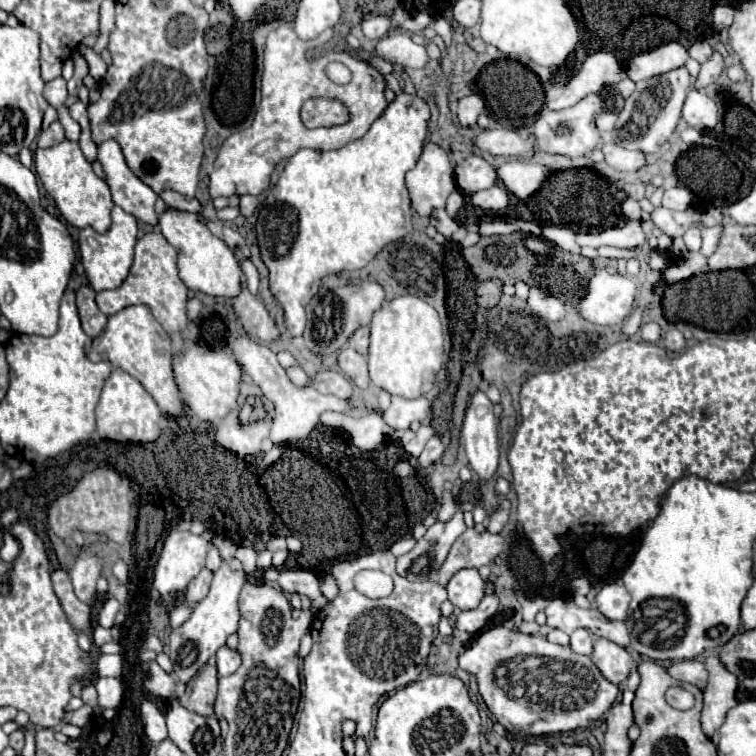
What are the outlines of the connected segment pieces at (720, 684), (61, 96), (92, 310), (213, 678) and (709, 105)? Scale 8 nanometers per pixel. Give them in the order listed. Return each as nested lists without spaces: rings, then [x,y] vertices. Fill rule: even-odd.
[[[709,655],[705,659],[705,667],[709,673],[709,681],[707,681],[707,687],[703,689],[701,725],[705,735],[713,737],[713,733],[721,727],[725,713],[737,703],[735,693],[737,693],[739,681],[723,667],[723,663],[719,663],[717,655]]]
[[[57,77],[49,83],[45,83],[45,99],[57,109],[63,113],[65,109],[65,99],[67,99],[67,81],[63,77]]]
[[[79,287],[77,289],[77,309],[79,309],[83,331],[91,339],[97,337],[103,331],[107,317],[99,311],[99,307],[95,303],[95,291],[91,287]]]
[[[211,659],[207,667],[199,671],[193,679],[193,691],[191,695],[183,701],[183,705],[199,715],[213,715],[213,705],[215,705],[215,693],[217,693],[217,667],[215,661]]]
[[[691,89],[683,105],[683,119],[691,127],[713,129],[719,121],[719,107],[711,97],[703,95],[697,89]]]

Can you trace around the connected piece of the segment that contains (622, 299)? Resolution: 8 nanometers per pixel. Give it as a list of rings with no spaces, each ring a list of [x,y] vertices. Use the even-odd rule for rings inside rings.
[[[597,271],[589,277],[585,295],[575,303],[575,309],[585,321],[617,325],[633,311],[635,293],[637,287],[629,277]]]

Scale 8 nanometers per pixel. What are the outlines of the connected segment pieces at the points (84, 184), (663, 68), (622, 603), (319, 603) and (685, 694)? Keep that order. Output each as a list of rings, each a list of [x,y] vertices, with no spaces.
[[[61,141],[59,145],[51,149],[37,149],[35,153],[35,169],[37,175],[47,189],[47,193],[55,199],[61,215],[71,223],[73,227],[93,227],[97,233],[105,233],[111,227],[111,209],[113,199],[109,193],[109,185],[105,179],[97,177],[91,169],[91,163],[85,159],[85,155],[79,149],[79,143],[75,141]]]
[[[677,41],[671,43],[663,43],[651,51],[639,53],[631,59],[629,65],[629,79],[633,79],[635,83],[641,79],[649,79],[661,73],[667,73],[675,67],[683,67],[689,59],[689,53],[683,45],[679,45]]]
[[[621,581],[609,583],[595,597],[595,607],[611,621],[625,621],[627,617],[627,607],[631,597],[627,595],[627,589],[623,584],[625,586]]]
[[[297,569],[297,571],[281,571],[279,579],[277,579],[279,587],[289,595],[289,593],[299,593],[299,595],[307,595],[313,601],[313,613],[323,609],[327,605],[327,599],[323,597],[323,593],[319,591],[319,583],[317,577],[311,571],[305,569]]]
[[[671,687],[671,689],[667,691],[667,703],[669,703],[671,707],[675,707],[675,709],[691,709],[693,703],[695,703],[695,699],[693,699],[693,695],[691,695],[689,691],[685,691],[683,687]]]

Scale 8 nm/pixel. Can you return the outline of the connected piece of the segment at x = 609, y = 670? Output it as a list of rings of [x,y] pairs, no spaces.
[[[609,639],[595,641],[591,659],[599,667],[599,671],[615,685],[621,685],[633,667],[633,657],[629,655],[629,651]]]

